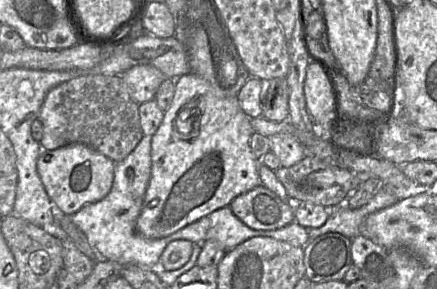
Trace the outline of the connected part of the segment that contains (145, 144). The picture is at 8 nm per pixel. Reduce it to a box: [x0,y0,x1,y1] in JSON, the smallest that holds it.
[69,135,210,269]

